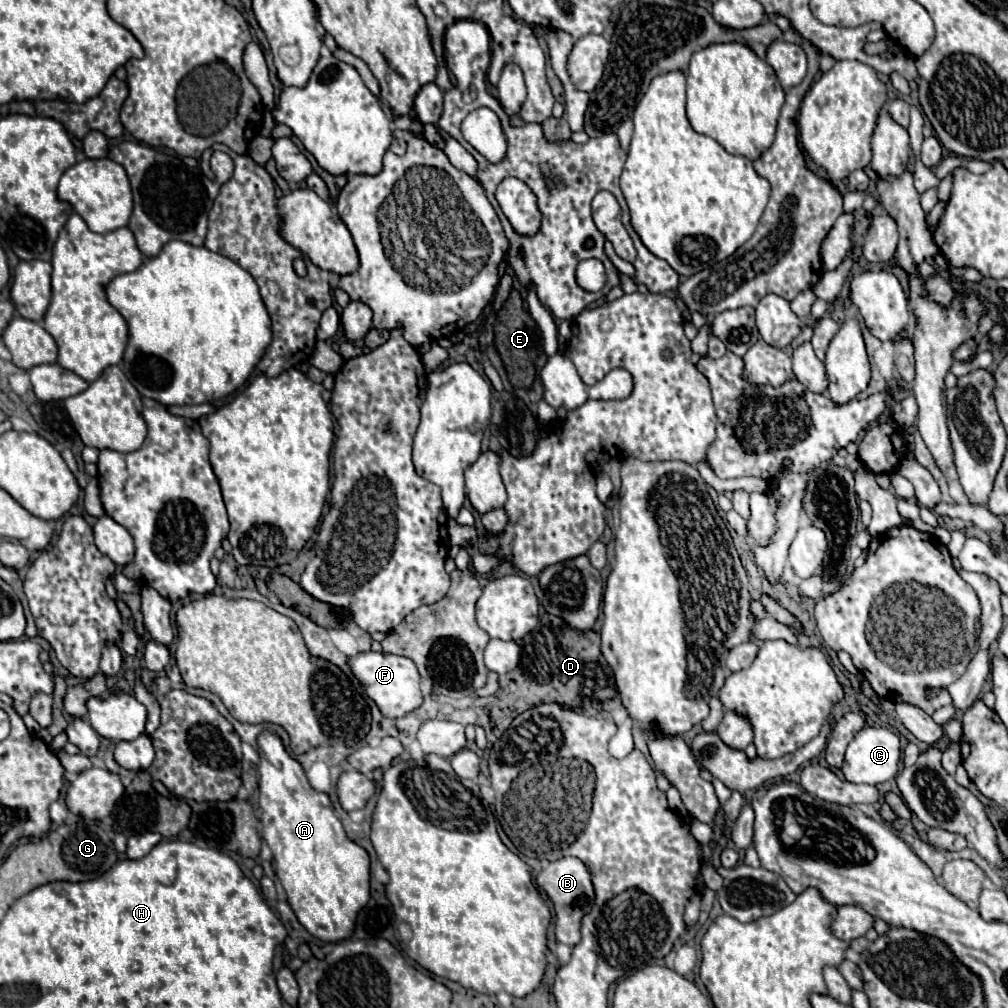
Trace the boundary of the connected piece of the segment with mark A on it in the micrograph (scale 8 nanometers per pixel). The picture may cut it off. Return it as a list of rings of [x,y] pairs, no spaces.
[[[266,729],[258,735],[258,805],[260,805],[260,821],[268,847],[274,855],[276,875],[286,891],[288,903],[296,913],[298,921],[320,941],[342,941],[352,935],[352,925],[356,921],[356,913],[370,899],[370,859],[368,853],[358,847],[354,841],[348,841],[340,819],[332,811],[332,801],[326,793],[316,791],[304,767],[288,755],[282,745],[280,735]]]

